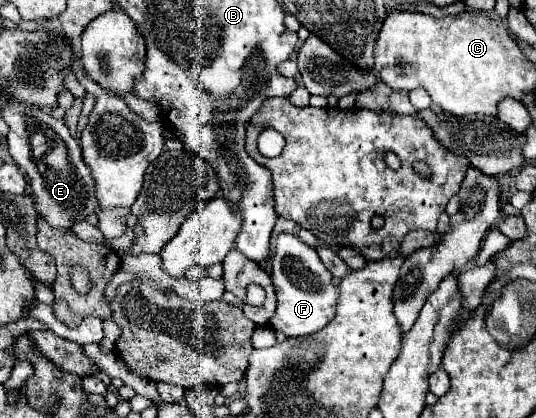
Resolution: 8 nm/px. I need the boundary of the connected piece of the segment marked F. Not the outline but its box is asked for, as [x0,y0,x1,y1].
[269,233,339,337]

